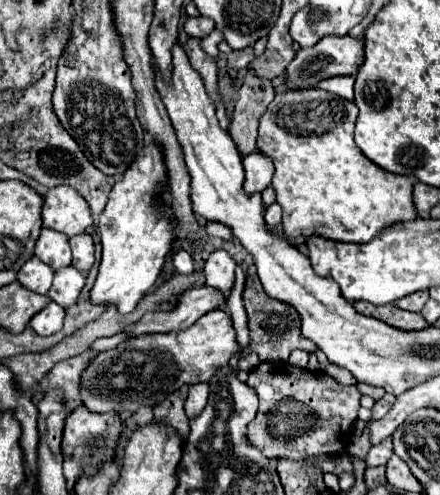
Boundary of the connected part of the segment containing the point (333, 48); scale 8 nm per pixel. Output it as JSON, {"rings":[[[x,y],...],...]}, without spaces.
{"rings":[[[326,36],[312,48],[300,48],[296,58],[288,64],[288,88],[314,88],[320,80],[330,76],[356,74],[364,62],[364,40],[352,36]]]}

